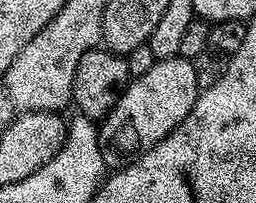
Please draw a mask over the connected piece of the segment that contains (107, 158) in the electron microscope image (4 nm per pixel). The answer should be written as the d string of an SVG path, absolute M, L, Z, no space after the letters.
M176 57L174 59L160 59L152 62L152 67L144 75L139 75L128 82L123 95L117 105L98 124L99 148L103 158L103 166L107 169L118 169L145 154L153 145L161 142L185 117L191 114L193 105L199 100L201 82L195 72L196 64L190 59Z

